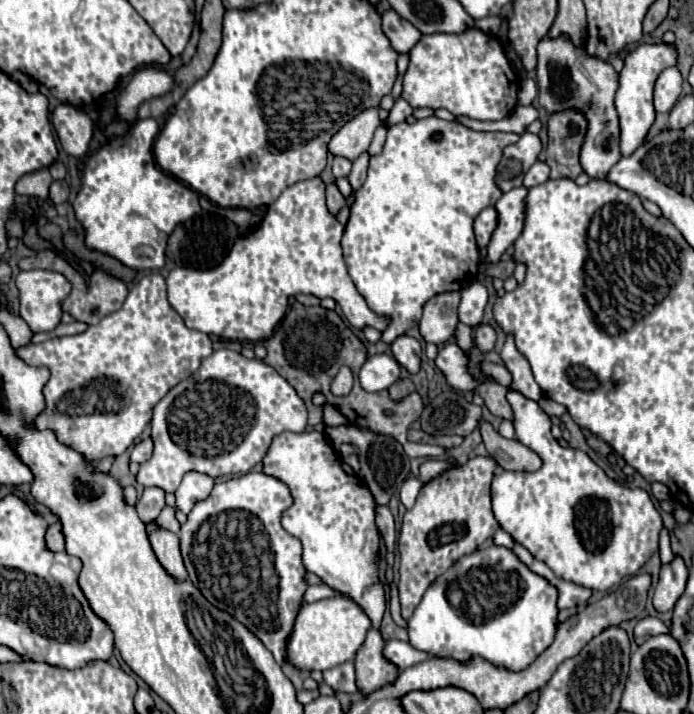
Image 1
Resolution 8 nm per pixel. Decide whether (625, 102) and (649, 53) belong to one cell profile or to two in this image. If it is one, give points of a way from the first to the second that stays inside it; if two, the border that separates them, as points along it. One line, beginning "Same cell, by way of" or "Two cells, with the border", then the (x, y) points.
Same cell, by way of (625, 98), (644, 76)

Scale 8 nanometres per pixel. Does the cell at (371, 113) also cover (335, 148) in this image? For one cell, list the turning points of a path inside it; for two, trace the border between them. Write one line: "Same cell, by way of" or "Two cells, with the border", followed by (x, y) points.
Same cell, by way of (335, 144)

